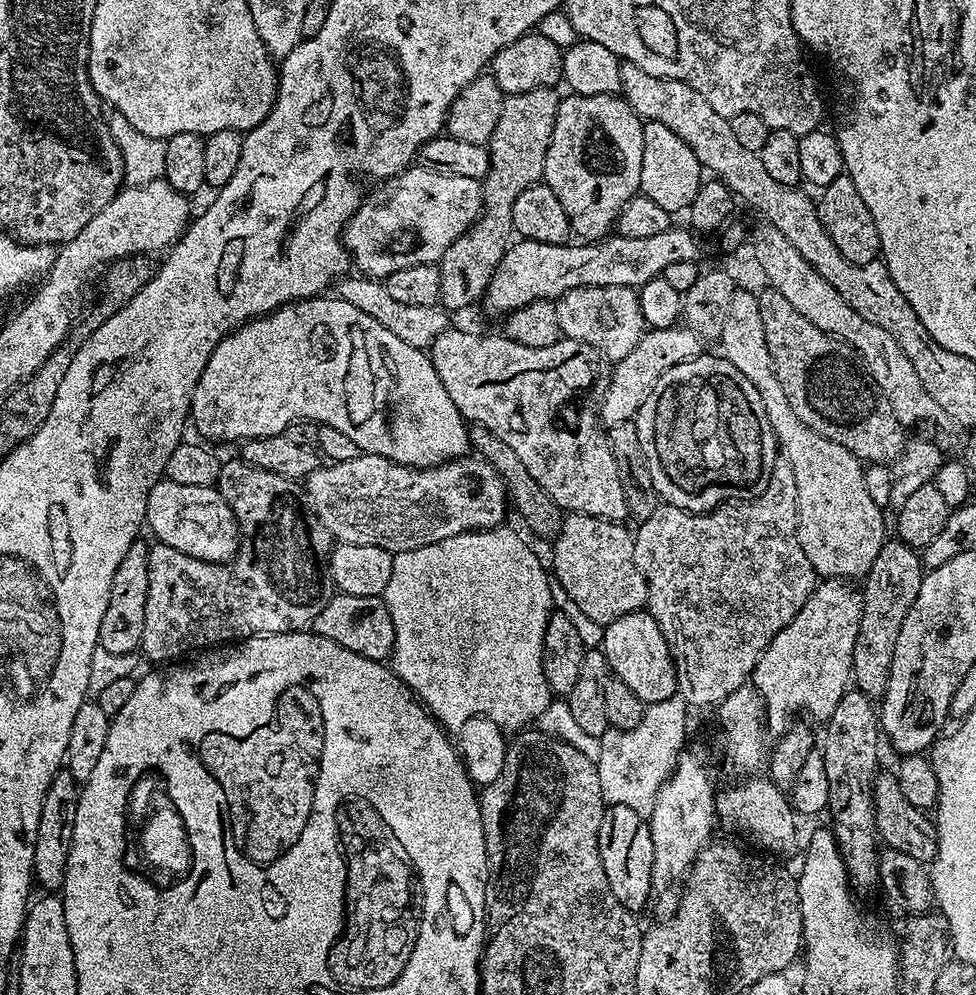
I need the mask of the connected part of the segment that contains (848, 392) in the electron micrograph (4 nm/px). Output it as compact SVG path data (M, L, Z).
M765 287L759 298L766 346L790 410L810 430L830 438L830 442L838 442L838 446L846 446L861 462L891 465L905 446L906 428L896 420L890 402L886 402L876 383L868 377L855 350L802 318L778 290Z

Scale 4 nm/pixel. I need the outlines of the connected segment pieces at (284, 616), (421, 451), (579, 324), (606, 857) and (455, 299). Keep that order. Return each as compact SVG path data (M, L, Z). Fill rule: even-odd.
M233 458L221 463L218 487L222 498L226 498L232 507L240 531L240 545L231 560L211 564L190 558L190 554L182 554L182 550L174 550L174 546L156 542L149 547L148 589L139 651L145 652L152 660L176 662L183 657L180 656L183 652L195 653L229 642L248 640L252 636L307 629L330 595L327 563L328 553L334 547L334 537L317 516L306 511L302 488L297 481Z
M321 294L306 300L294 300L276 307L272 311L252 318L241 323L239 327L228 333L226 345L228 344L228 356L213 354L208 359L208 364L202 370L202 374L196 380L196 387L192 389L190 397L190 424L197 428L203 439L208 440L236 440L243 442L253 440L259 436L278 436L283 433L284 428L294 420L311 420L317 425L335 426L342 430L342 434L358 442L361 453L370 456L381 456L387 460L393 460L404 464L408 468L432 468L435 464L443 464L445 460L455 460L456 457L465 455L469 451L468 429L466 421L460 415L458 406L450 402L450 394L446 394L446 386L442 386L442 378L432 365L432 357L425 349L411 348L402 338L390 334L382 322L374 322L370 314L362 314L358 306L350 306L350 302L339 298L327 300L327 295Z
M582 286L574 288L555 301L558 326L569 340L586 342L605 361L615 362L626 358L646 331L642 318L640 294L626 286Z
M607 805L602 826L598 830L598 850L602 858L602 870L606 870L606 882L614 890L614 898L631 912L639 913L654 893L652 867L654 866L654 842L648 829L648 821L629 806Z
M552 86L535 88L534 90L526 90L522 94L508 96L505 99L504 105L502 106L502 115L499 116L498 124L494 126L492 137L486 145L490 168L482 181L484 203L481 207L480 214L473 221L472 225L440 255L438 261L438 267L440 269L440 297L438 300L445 309L468 308L475 300L477 303L483 297L484 290L494 274L498 262L502 262L504 249L508 247L514 236L514 229L512 227L514 198L522 190L526 190L526 186L539 184L544 178L546 150L550 142L550 134L554 128L554 118L558 114L558 106L561 102L561 97L559 95L556 96L556 91L557 89Z

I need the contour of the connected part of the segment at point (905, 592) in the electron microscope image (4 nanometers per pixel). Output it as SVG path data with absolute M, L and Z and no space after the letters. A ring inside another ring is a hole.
M888 538L885 539L882 550L878 550L878 558L874 558L868 575L863 577L864 592L860 596L858 638L854 638L852 655L852 680L855 687L865 692L869 698L884 695L898 630L902 628L910 606L914 606L914 598L918 598L918 590L925 575L919 551L903 544L899 538Z

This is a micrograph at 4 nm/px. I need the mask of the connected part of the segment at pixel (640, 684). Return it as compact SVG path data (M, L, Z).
M641 610L622 614L614 622L604 628L602 647L611 675L617 676L644 705L666 702L671 696L677 695L676 667L672 661L672 652L668 649L668 639L658 630L658 622L651 612Z

